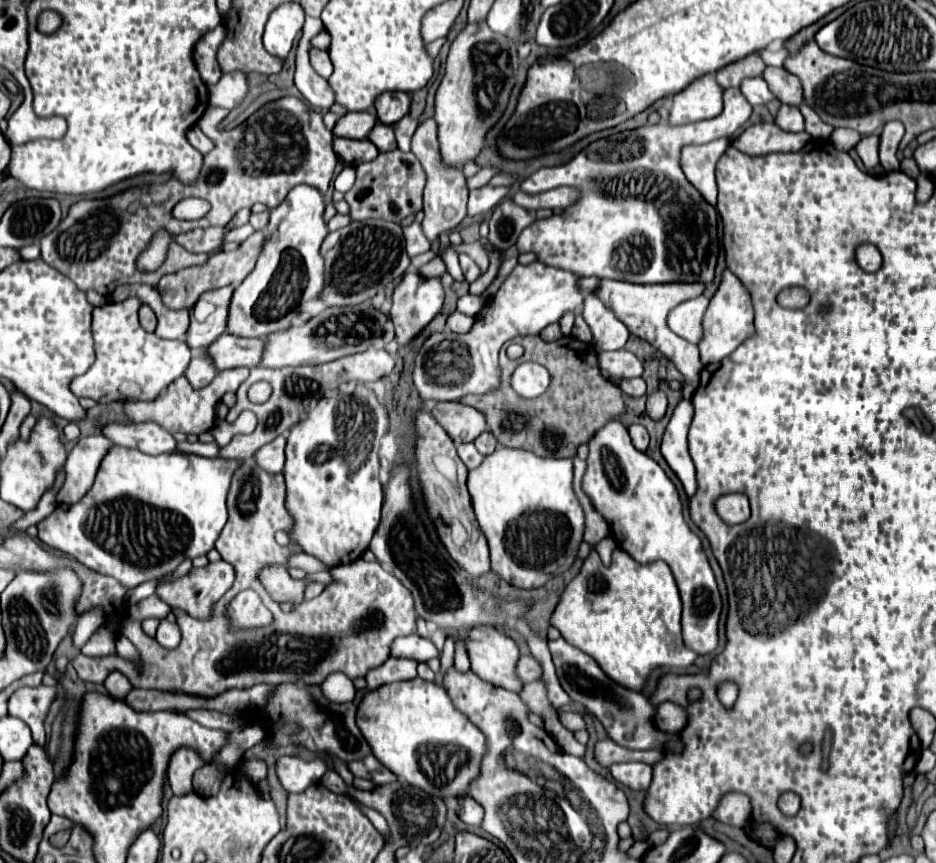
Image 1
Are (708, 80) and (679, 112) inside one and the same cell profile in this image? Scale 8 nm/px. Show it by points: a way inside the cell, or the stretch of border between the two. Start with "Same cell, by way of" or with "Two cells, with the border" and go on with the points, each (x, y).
Same cell, by way of (678, 109)

